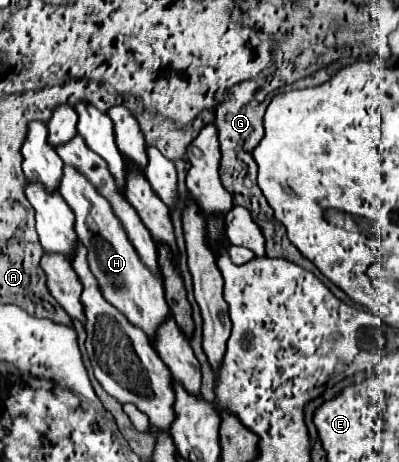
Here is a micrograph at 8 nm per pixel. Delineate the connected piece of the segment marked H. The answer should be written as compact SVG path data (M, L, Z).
M65 166L59 184L59 194L65 198L65 202L75 214L75 232L87 248L89 268L99 282L103 298L113 304L119 312L123 312L125 318L131 320L133 326L141 328L147 334L149 342L153 342L159 326L169 318L169 306L165 302L161 278L157 278L145 268L135 248L127 240L117 216L111 212L111 206L83 174Z

